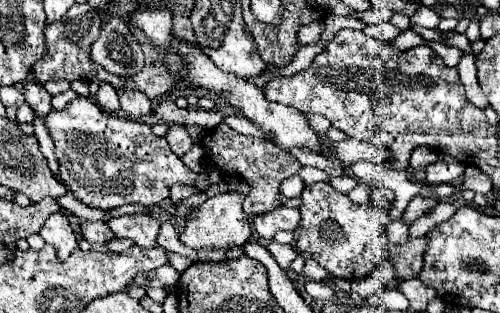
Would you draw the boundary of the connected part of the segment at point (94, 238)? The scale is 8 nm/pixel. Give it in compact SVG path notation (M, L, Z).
M82 222L80 230L82 230L82 236L90 244L96 244L96 246L104 246L114 238L110 228L106 226L106 222Z

